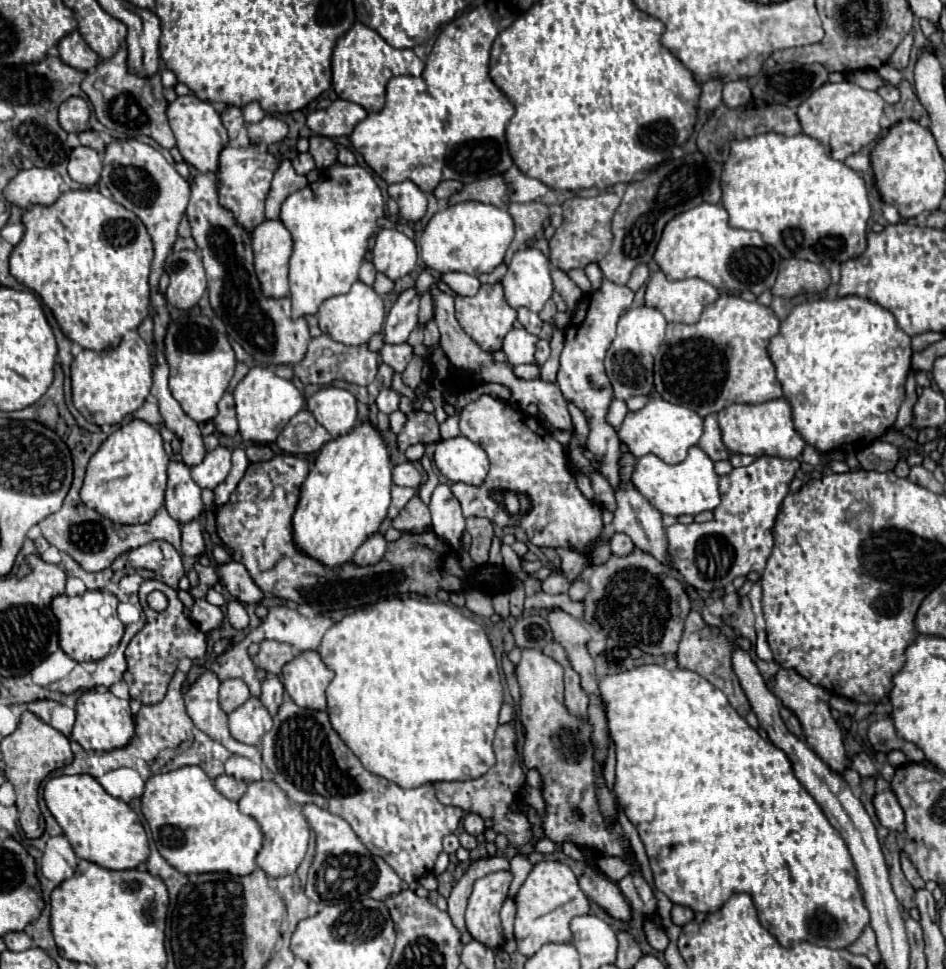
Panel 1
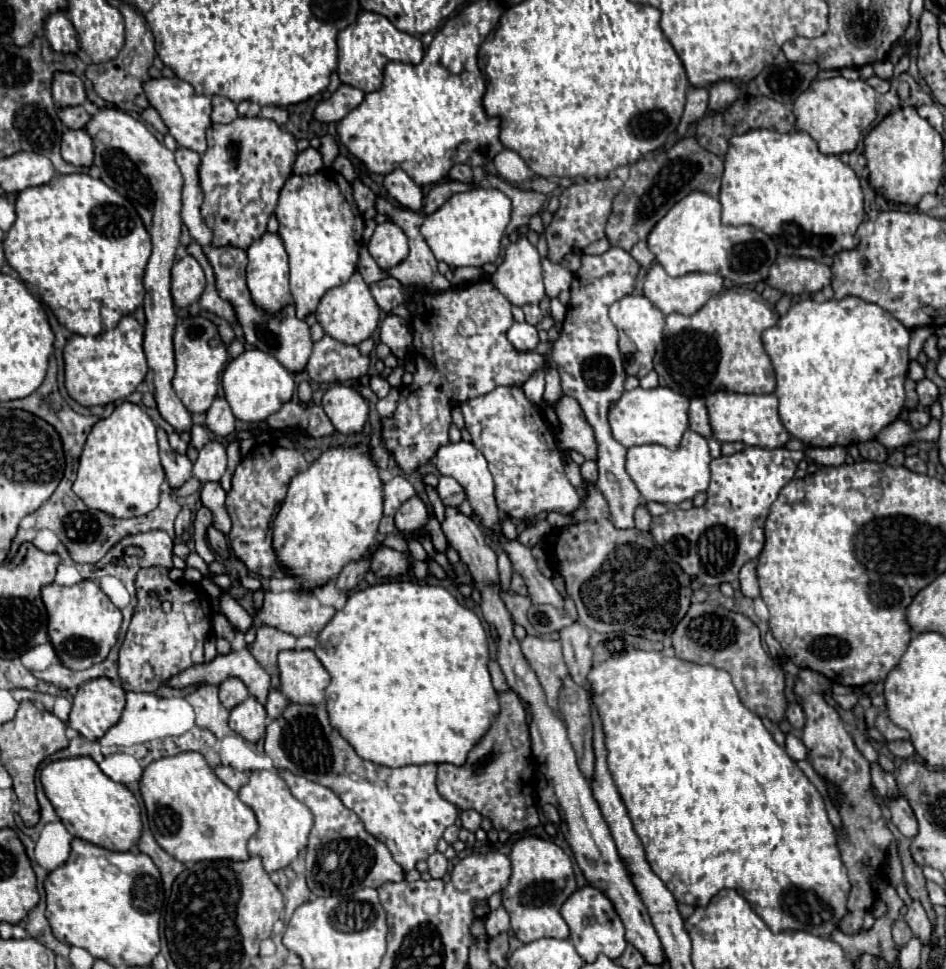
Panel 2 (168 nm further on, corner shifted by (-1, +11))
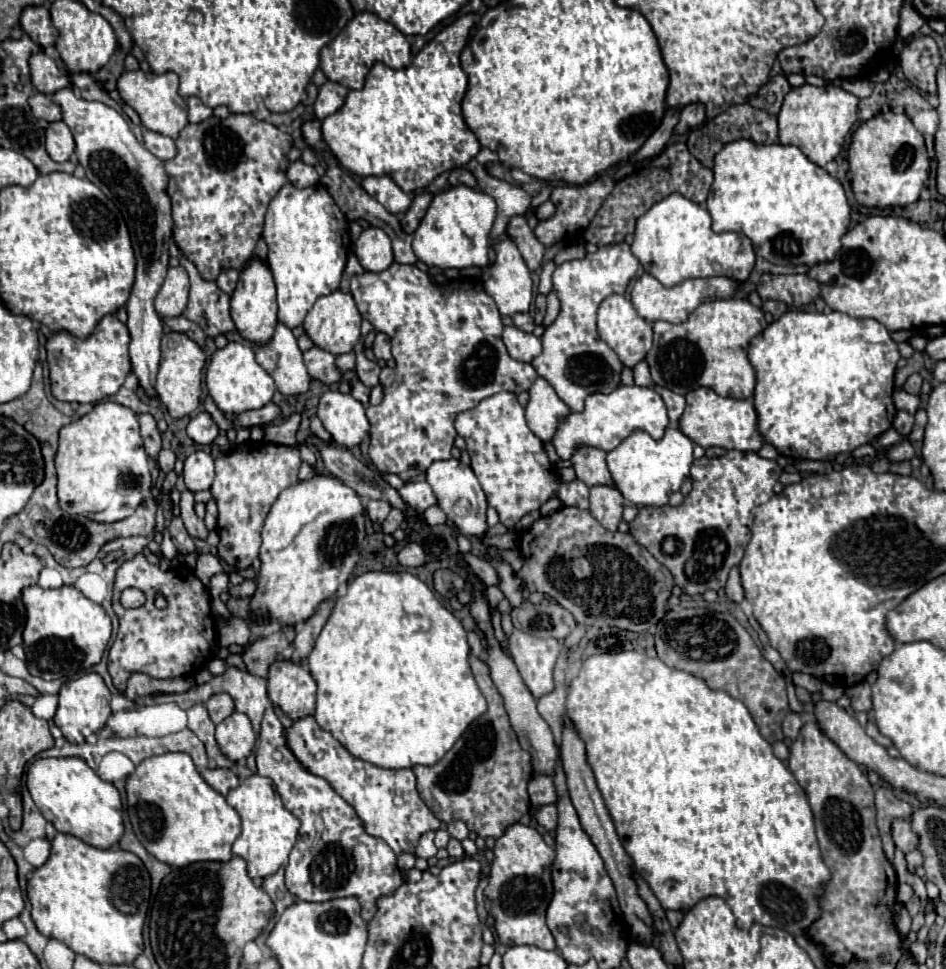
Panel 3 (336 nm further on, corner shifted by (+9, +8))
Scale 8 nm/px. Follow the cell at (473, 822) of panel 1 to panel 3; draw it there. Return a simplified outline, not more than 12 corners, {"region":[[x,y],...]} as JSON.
{"region":[[451,822],[447,832],[451,838],[465,840],[469,836],[465,822]]}

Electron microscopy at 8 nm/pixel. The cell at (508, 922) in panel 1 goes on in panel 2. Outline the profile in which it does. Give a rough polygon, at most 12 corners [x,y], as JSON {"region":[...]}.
{"region":[[505,907],[491,911],[485,919],[489,937],[509,931]]}

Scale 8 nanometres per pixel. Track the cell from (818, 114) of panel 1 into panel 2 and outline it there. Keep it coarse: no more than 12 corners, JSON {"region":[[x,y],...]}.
{"region":[[815,79],[797,129],[825,155],[851,153],[877,117],[863,81]]}

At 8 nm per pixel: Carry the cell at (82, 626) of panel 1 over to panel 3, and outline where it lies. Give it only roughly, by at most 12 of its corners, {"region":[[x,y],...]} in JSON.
{"region":[[29,586],[31,676],[71,680],[99,664],[111,618],[73,586]]}

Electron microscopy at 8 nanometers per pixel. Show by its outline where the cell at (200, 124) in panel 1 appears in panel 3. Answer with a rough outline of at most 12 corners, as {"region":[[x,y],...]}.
{"region":[[127,70],[117,92],[153,132],[177,138],[187,104],[175,72]]}

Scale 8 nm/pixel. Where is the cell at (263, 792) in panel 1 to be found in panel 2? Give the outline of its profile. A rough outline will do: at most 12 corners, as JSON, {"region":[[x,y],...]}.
{"region":[[253,771],[239,799],[259,831],[249,853],[267,873],[307,847],[311,811],[277,771]]}

